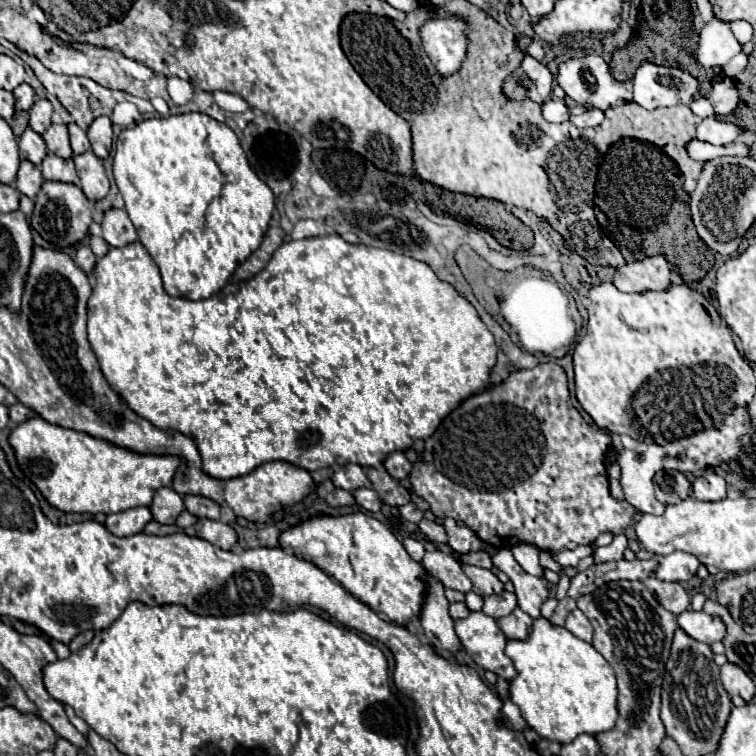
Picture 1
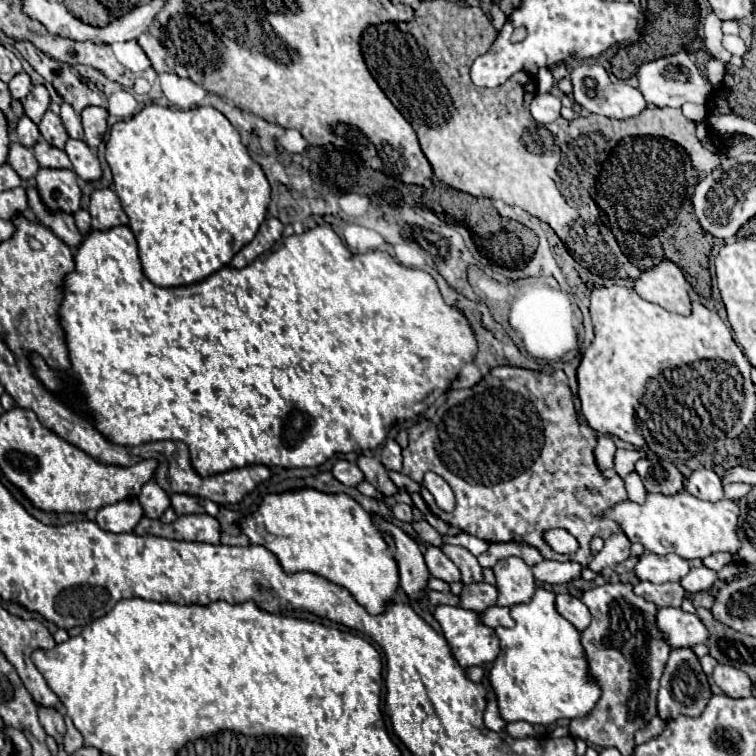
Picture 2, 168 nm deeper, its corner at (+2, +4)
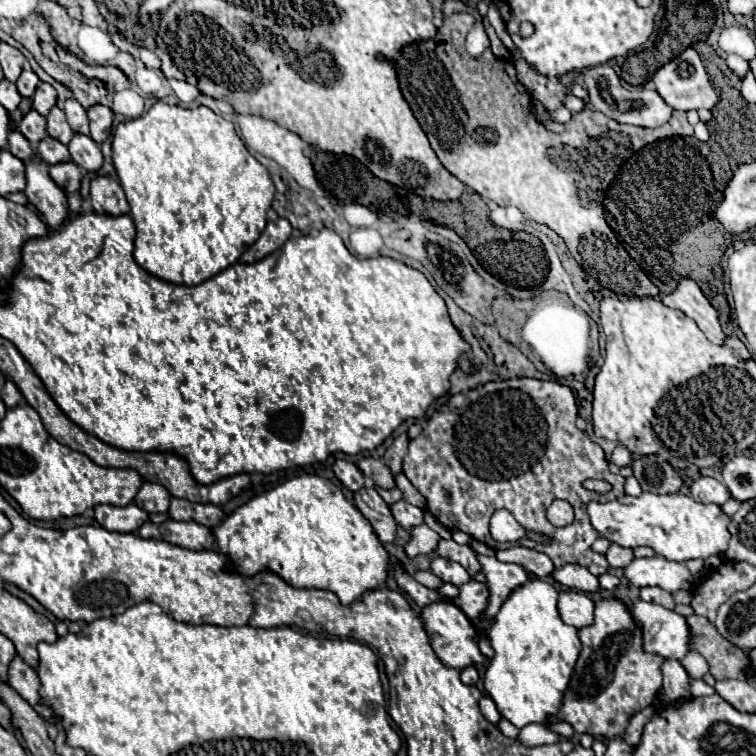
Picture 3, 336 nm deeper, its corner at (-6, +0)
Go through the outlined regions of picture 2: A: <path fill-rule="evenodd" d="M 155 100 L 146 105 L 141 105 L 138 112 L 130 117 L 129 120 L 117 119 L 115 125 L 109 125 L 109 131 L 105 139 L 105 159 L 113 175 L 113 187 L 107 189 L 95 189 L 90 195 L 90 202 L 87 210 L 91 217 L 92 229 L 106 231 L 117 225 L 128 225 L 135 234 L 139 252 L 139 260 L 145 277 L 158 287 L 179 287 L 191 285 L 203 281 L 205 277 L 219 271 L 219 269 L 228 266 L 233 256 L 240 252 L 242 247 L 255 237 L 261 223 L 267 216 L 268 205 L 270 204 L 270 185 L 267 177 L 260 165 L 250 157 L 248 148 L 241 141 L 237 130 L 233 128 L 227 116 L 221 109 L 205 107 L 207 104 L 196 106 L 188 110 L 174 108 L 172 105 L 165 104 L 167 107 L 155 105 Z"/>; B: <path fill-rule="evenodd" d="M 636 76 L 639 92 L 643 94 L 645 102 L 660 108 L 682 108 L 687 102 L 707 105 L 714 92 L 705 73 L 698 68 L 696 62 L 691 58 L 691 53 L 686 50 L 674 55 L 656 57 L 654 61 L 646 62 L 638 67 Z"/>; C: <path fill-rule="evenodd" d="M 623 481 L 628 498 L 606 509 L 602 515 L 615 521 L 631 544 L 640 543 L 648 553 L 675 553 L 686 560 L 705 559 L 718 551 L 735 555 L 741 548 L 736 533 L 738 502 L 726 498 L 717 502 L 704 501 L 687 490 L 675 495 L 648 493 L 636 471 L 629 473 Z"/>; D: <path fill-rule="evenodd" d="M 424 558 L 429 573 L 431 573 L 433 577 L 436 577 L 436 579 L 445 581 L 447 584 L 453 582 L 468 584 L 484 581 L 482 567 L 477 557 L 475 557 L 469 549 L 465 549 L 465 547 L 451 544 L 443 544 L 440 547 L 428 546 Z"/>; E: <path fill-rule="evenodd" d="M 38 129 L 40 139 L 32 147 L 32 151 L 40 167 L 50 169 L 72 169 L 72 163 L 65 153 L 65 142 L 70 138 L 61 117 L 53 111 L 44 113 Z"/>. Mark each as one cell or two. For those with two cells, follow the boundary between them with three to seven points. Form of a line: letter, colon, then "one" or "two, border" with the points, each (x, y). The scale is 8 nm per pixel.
A: two, border (113, 187), (128, 219), (128, 224)
B: one
C: two, border (648, 493), (643, 503), (634, 502), (628, 498)
D: two, border (440, 547), (440, 550), (460, 572), (462, 581)
E: two, border (41, 136), (52, 145), (63, 150)

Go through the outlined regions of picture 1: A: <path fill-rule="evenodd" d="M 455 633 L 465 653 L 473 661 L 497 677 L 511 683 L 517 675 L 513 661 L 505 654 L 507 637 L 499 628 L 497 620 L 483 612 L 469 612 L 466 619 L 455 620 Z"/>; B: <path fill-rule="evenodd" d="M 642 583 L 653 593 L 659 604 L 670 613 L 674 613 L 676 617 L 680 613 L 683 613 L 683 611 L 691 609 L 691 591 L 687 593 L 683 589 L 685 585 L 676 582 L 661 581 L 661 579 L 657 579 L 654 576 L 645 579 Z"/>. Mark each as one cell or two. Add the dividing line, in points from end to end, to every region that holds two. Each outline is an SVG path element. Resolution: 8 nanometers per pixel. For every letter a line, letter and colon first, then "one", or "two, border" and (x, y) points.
A: one
B: one

